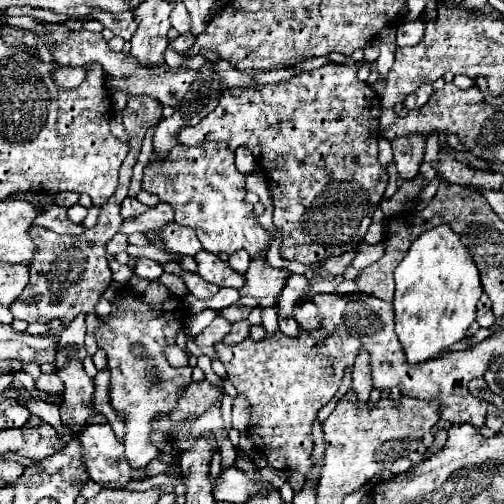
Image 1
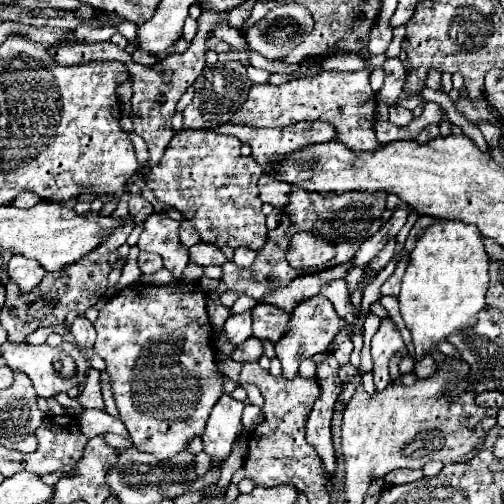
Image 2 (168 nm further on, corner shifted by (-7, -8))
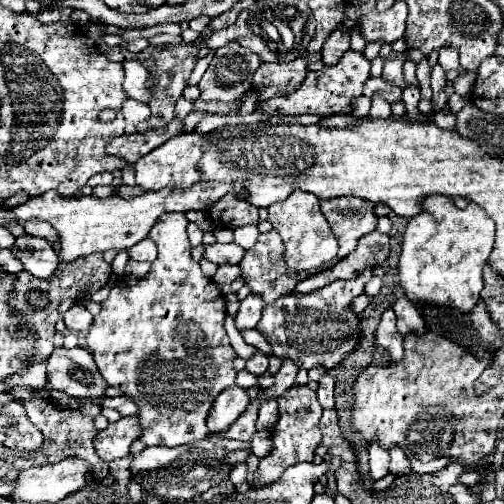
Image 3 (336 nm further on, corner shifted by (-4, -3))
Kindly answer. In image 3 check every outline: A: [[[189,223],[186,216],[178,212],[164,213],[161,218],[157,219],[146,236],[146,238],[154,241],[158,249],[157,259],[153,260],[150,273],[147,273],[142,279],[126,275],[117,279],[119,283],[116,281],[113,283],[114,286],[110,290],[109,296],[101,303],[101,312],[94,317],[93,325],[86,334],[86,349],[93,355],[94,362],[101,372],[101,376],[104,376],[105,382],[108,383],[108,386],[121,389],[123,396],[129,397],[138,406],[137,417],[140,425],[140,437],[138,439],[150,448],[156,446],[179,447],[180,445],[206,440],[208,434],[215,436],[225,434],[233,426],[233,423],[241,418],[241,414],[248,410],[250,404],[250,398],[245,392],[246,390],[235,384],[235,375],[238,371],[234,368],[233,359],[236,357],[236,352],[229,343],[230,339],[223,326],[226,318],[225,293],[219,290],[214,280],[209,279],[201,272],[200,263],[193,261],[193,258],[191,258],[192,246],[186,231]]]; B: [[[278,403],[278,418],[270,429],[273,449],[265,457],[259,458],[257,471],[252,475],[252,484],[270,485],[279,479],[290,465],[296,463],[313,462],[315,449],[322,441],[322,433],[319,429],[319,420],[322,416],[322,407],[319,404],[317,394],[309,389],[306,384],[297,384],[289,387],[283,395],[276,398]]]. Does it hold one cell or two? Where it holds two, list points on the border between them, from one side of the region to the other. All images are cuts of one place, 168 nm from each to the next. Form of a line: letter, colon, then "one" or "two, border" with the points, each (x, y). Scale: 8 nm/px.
A: two, border (234, 384), (227, 386), (212, 401), (205, 420), (208, 433)
B: one

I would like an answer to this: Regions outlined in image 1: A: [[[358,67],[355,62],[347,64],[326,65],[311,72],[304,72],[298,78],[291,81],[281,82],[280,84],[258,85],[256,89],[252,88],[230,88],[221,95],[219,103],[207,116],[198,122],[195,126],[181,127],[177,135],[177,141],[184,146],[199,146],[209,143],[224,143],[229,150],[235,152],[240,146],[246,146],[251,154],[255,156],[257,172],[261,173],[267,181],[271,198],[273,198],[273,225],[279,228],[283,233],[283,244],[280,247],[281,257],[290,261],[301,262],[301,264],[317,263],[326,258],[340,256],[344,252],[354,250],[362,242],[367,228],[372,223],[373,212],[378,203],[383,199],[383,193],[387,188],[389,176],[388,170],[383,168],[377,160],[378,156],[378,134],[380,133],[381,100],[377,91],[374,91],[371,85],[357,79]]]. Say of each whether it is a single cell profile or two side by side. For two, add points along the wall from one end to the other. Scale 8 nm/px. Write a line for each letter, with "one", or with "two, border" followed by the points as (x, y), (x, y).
A: one

